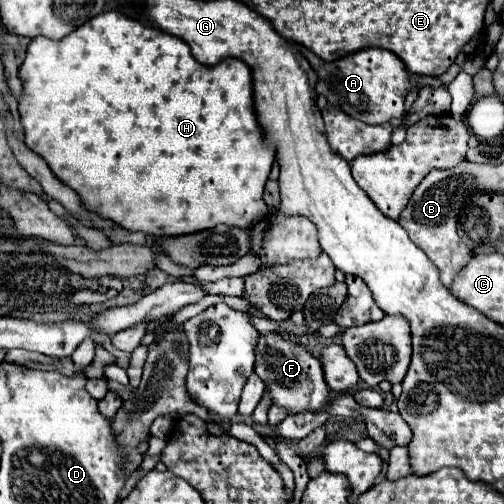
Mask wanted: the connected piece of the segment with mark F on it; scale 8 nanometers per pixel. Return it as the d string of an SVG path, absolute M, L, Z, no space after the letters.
M260 334L256 342L256 376L264 380L264 386L272 398L272 404L284 408L288 416L300 412L320 412L330 404L330 388L324 380L324 370L318 358L314 358L302 344L288 340L282 334Z

